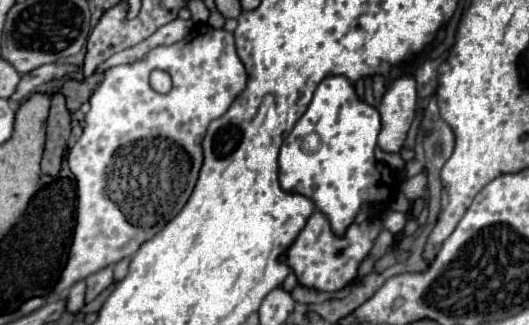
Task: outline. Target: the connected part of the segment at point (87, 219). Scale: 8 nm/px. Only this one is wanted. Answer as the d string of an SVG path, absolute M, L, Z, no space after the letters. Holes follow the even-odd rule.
M201 24L191 38L171 46L153 48L143 60L105 70L101 84L89 98L91 108L85 114L83 134L67 156L69 170L77 180L79 206L69 264L61 274L61 284L55 286L57 298L65 296L75 282L87 278L89 274L133 256L145 240L153 238L173 216L181 212L195 188L203 164L201 142L207 126L211 120L227 112L229 104L243 92L245 84L247 72L237 56L233 34L227 30L215 30L209 24ZM153 70L163 70L171 76L173 88L169 94L157 94L149 86L149 74Z

